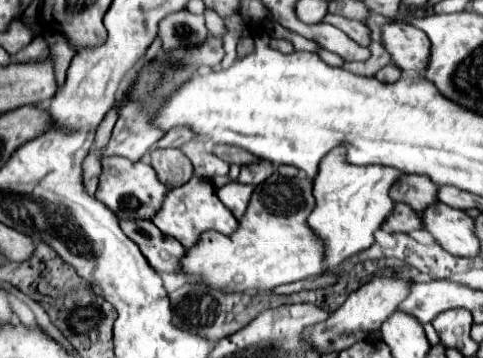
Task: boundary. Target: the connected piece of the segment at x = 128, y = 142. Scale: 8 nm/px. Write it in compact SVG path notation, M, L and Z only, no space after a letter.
M209 35L209 39L205 39L205 43L201 43L201 47L179 47L177 51L163 53L163 59L155 57L135 73L131 87L115 103L119 119L115 123L109 145L103 151L89 151L89 155L83 161L83 183L85 183L85 189L89 195L95 195L95 191L97 191L97 181L99 181L99 173L101 173L101 157L123 155L127 159L139 161L145 155L145 151L149 151L151 145L155 145L157 139L161 139L161 135L165 135L159 127L153 127L153 123L149 123L149 111L157 111L157 103L161 103L161 99L169 99L167 95L173 95L173 91L177 91L177 87L181 87L181 83L185 83L185 79L193 77L201 65L215 67L221 63L223 57L225 57L225 51L223 51L221 39Z

